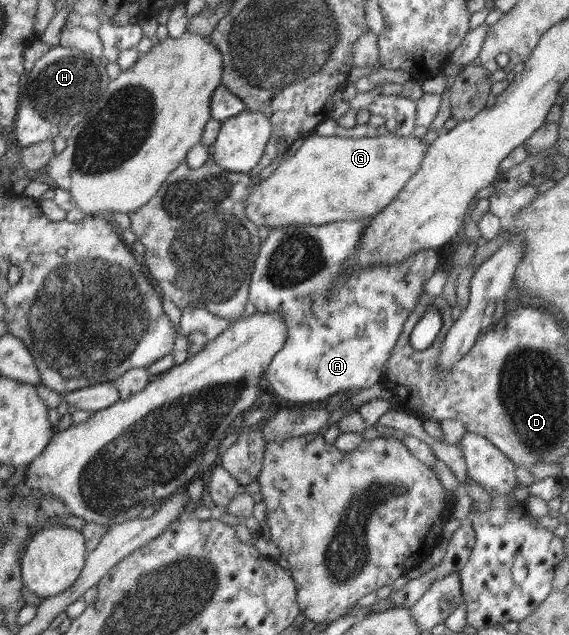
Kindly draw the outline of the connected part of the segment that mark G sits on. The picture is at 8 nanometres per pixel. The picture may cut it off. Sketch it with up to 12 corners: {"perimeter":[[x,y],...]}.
{"perimeter":[[415,135],[305,136],[245,207],[257,228],[375,216]]}

